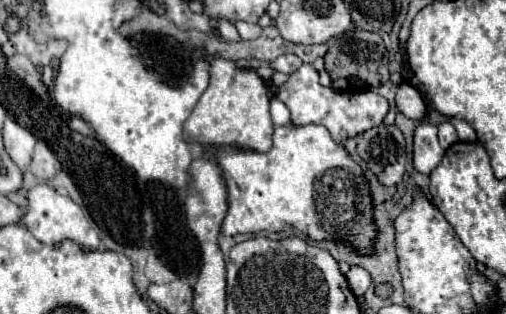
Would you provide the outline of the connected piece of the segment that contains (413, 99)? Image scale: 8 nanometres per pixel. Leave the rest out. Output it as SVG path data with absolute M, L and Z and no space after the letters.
M401 84L399 90L397 90L397 96L395 96L395 102L397 102L397 108L407 116L407 118L413 118L413 120L423 120L425 116L425 102L423 102L423 96L417 88L413 88L411 84Z

